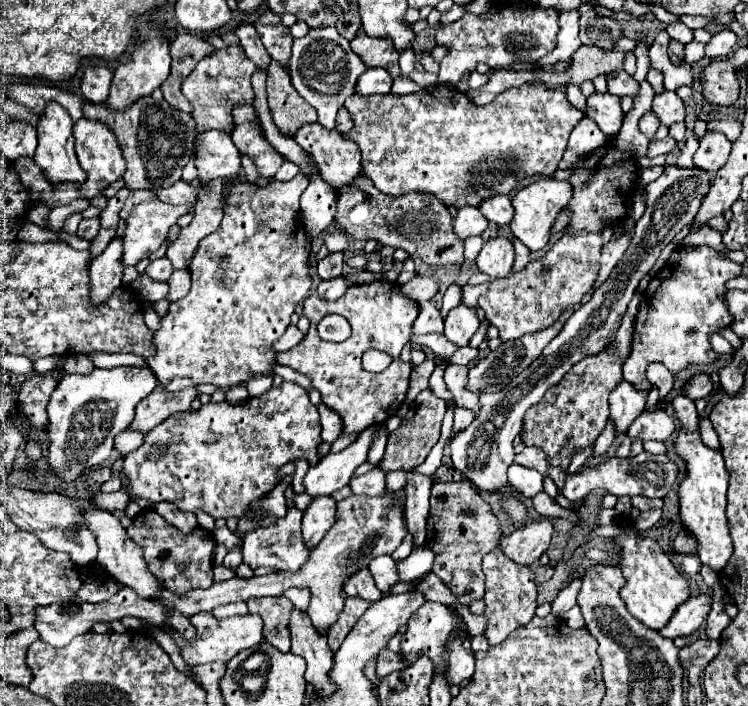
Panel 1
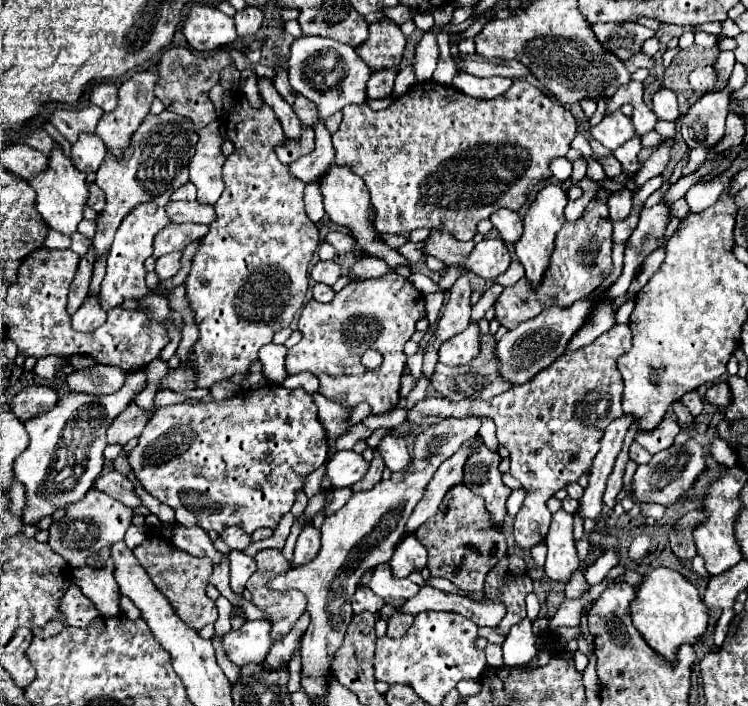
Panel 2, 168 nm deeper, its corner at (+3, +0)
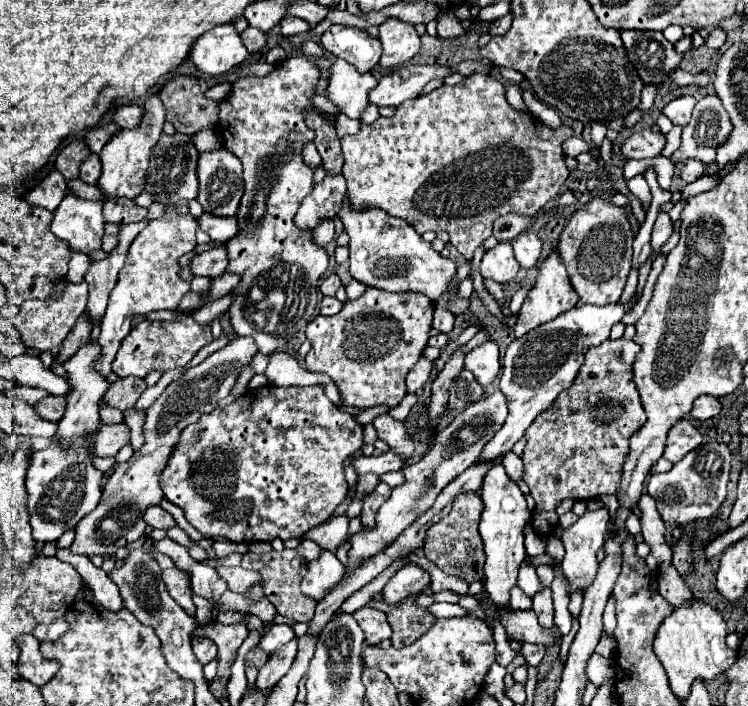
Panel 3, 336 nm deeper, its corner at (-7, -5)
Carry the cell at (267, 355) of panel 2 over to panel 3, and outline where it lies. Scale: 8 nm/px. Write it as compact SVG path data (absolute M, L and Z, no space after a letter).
M276 351L270 355L270 363L268 363L268 369L266 369L266 379L268 383L272 385L280 385L280 387L294 387L294 385L314 385L318 383L324 393L328 393L328 399L336 405L342 403L338 391L336 391L336 385L332 383L332 379L328 375L322 375L322 373L310 373L306 371L300 361L296 357L292 357L290 353L284 353L284 351Z

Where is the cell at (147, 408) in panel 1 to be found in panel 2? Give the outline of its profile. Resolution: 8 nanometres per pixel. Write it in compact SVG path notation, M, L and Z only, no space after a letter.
M130 404L130 408L120 412L114 418L114 422L110 424L108 444L122 444L124 446L132 438L138 438L148 420L150 420L150 416L142 408L138 408L136 404Z

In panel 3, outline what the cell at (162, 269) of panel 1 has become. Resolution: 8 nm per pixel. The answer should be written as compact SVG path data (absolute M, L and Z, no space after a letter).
M218 245L214 249L208 249L200 255L194 255L190 259L190 271L192 275L204 275L204 277L220 277L226 271L228 265L228 257L226 257L226 249L224 245Z

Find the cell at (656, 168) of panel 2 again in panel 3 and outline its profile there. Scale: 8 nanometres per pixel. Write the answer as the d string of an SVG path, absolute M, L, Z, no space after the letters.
M716 95L702 97L694 107L690 123L682 131L682 145L670 159L674 165L686 159L712 163L716 159L716 149L728 141L728 133L732 133L732 121L724 105L720 105L720 99Z

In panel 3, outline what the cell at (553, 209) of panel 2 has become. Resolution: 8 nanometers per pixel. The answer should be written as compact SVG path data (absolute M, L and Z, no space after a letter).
M552 249L550 255L542 261L540 269L538 269L538 277L536 277L536 283L534 287L530 289L520 313L518 313L518 323L514 327L515 337L522 337L524 333L528 333L530 329L542 325L542 323L548 323L552 321L554 317L558 317L560 313L572 309L578 301L578 295L574 293L572 285L570 285L570 279L568 279L568 273L564 269L564 263L560 261L560 253L558 249Z

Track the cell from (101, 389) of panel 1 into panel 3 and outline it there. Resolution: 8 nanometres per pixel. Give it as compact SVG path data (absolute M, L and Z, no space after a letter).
M92 435L74 437L70 445L52 439L46 451L32 453L26 473L26 489L32 537L36 541L56 541L68 527L74 529L84 515L96 509L102 497L104 473L94 467L94 457Z

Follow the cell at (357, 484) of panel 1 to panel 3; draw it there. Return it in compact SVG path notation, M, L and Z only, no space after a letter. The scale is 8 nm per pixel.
M338 515L338 517L330 517L326 523L308 529L304 539L312 539L320 547L334 553L336 547L346 539L346 535L348 535L348 519L344 515Z

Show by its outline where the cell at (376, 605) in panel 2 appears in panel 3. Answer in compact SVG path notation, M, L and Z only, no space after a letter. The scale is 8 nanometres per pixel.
M362 607L354 613L354 619L358 621L360 629L364 631L368 645L378 645L380 641L390 639L390 635L392 635L392 627L388 625L384 611L378 611L372 607Z

